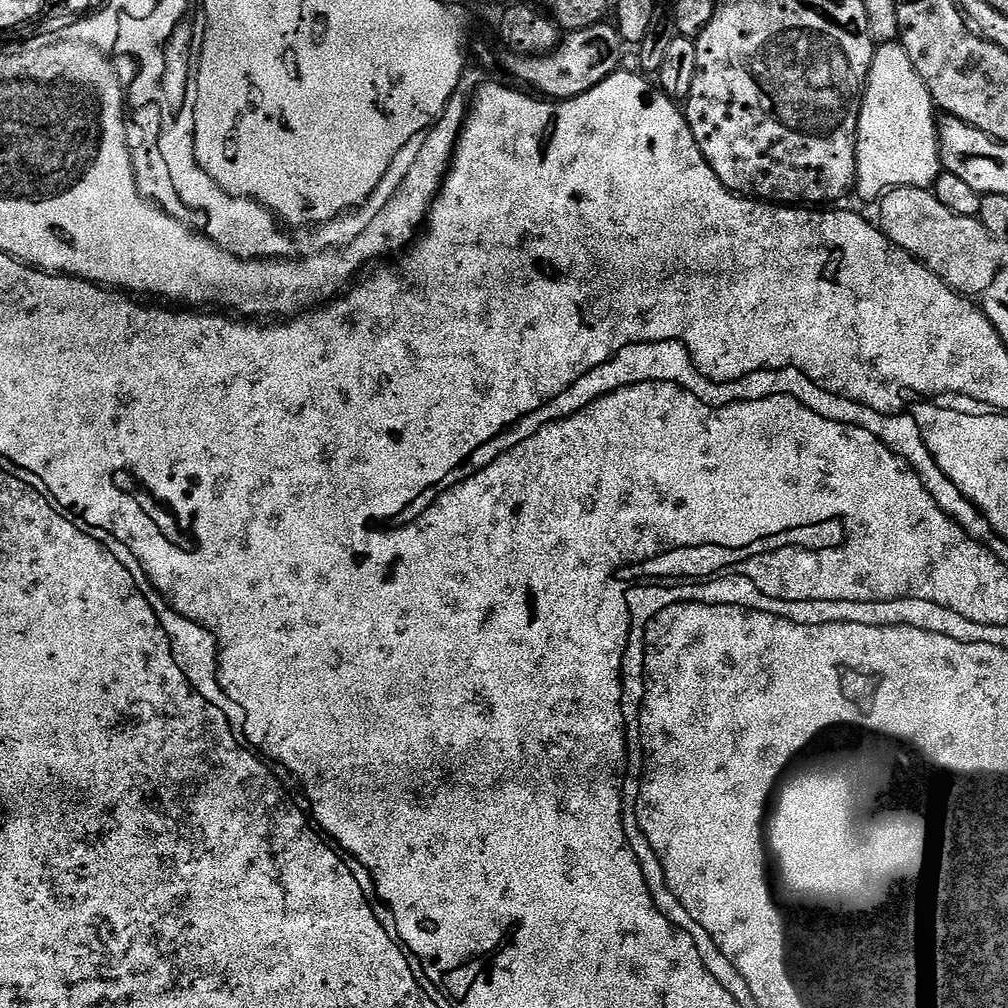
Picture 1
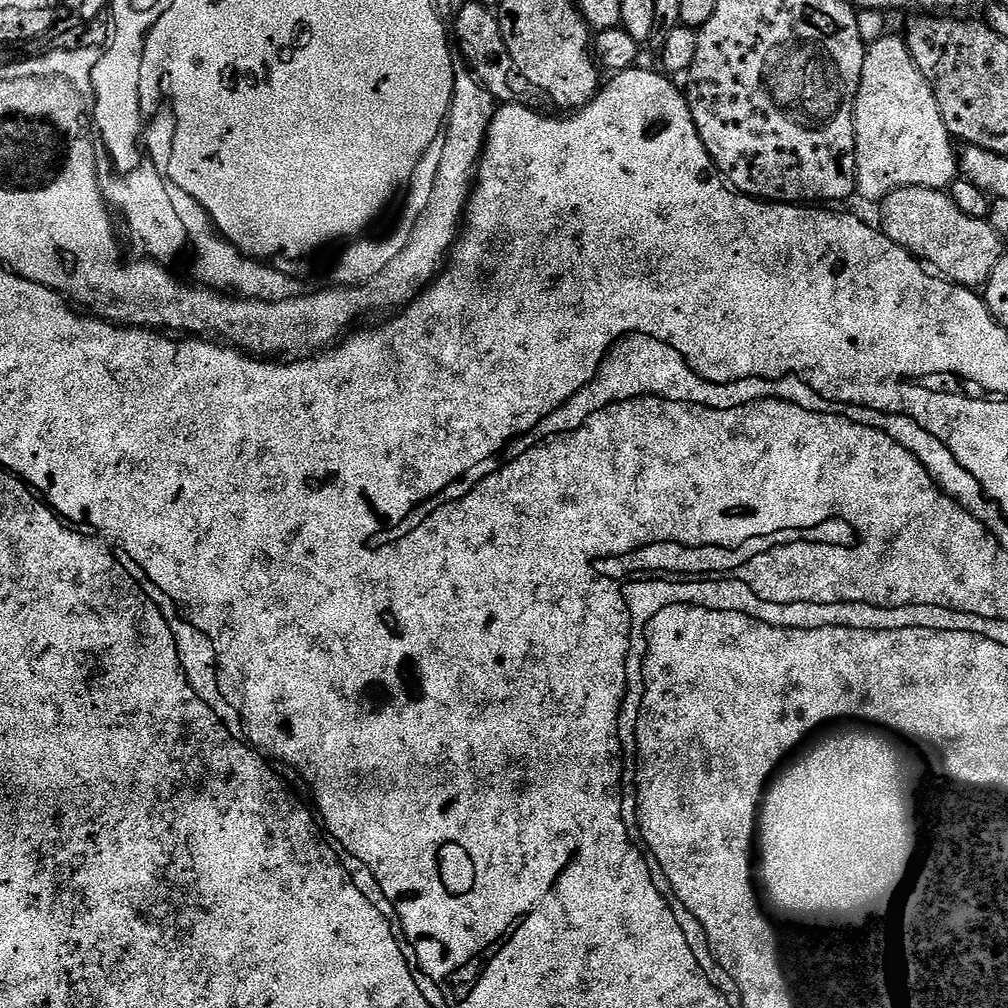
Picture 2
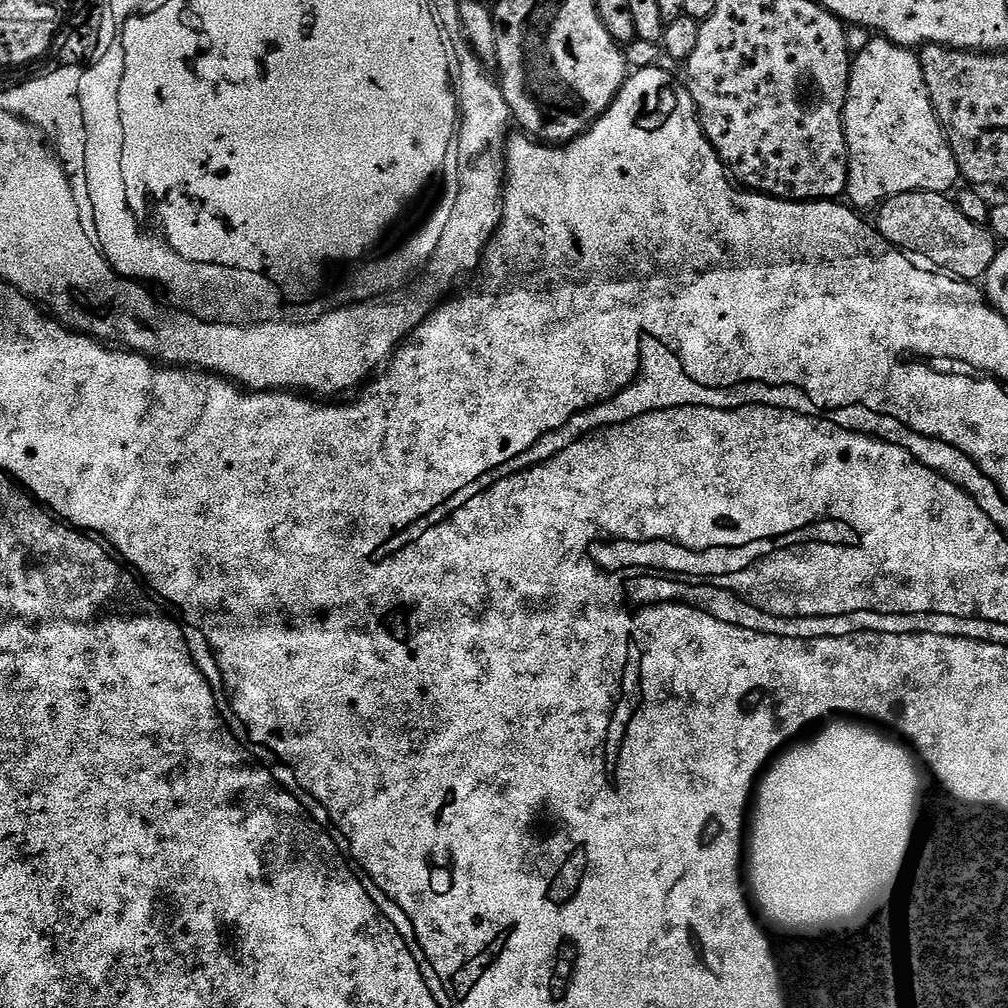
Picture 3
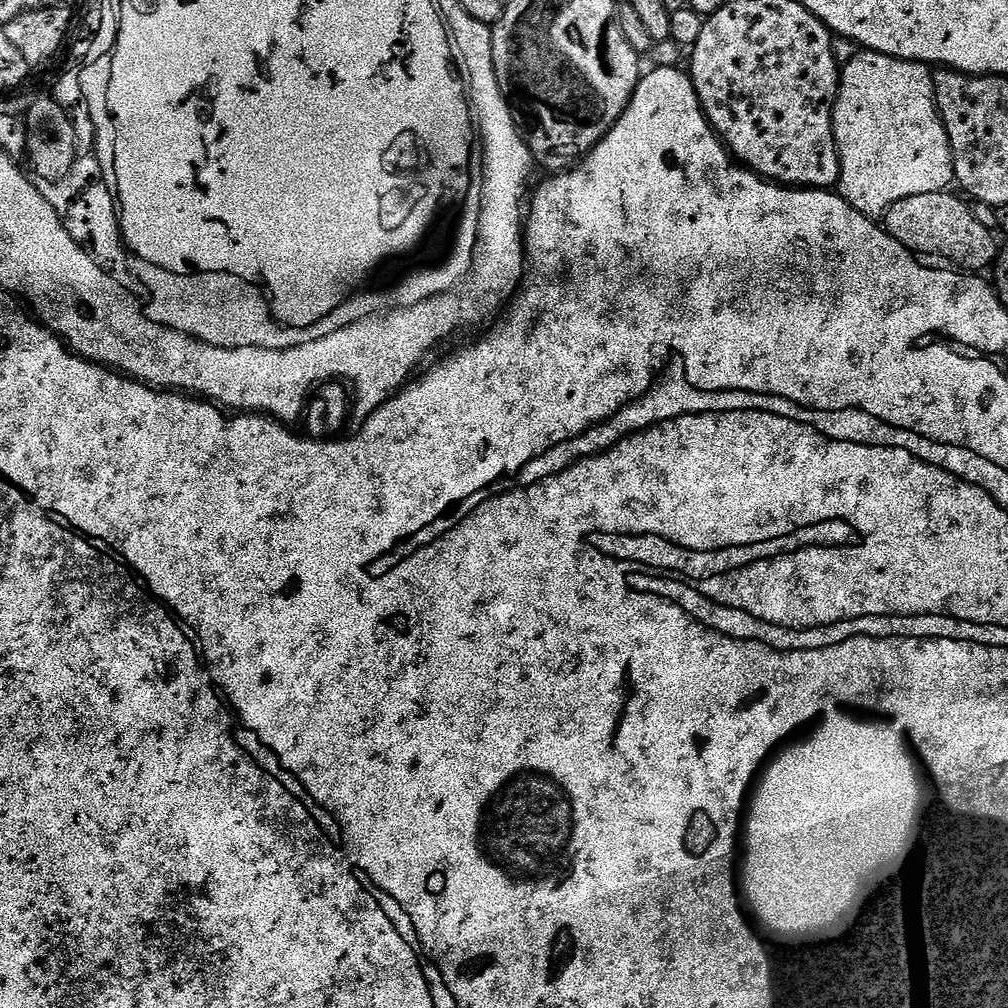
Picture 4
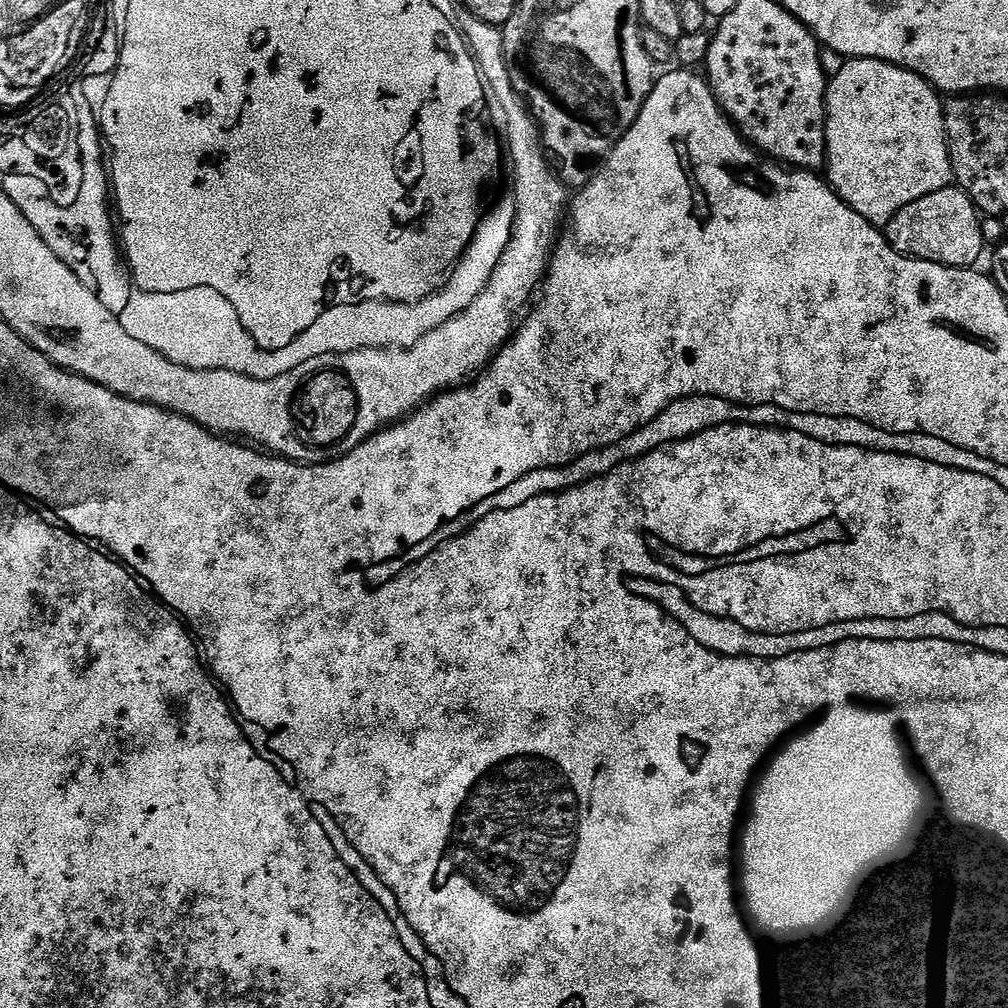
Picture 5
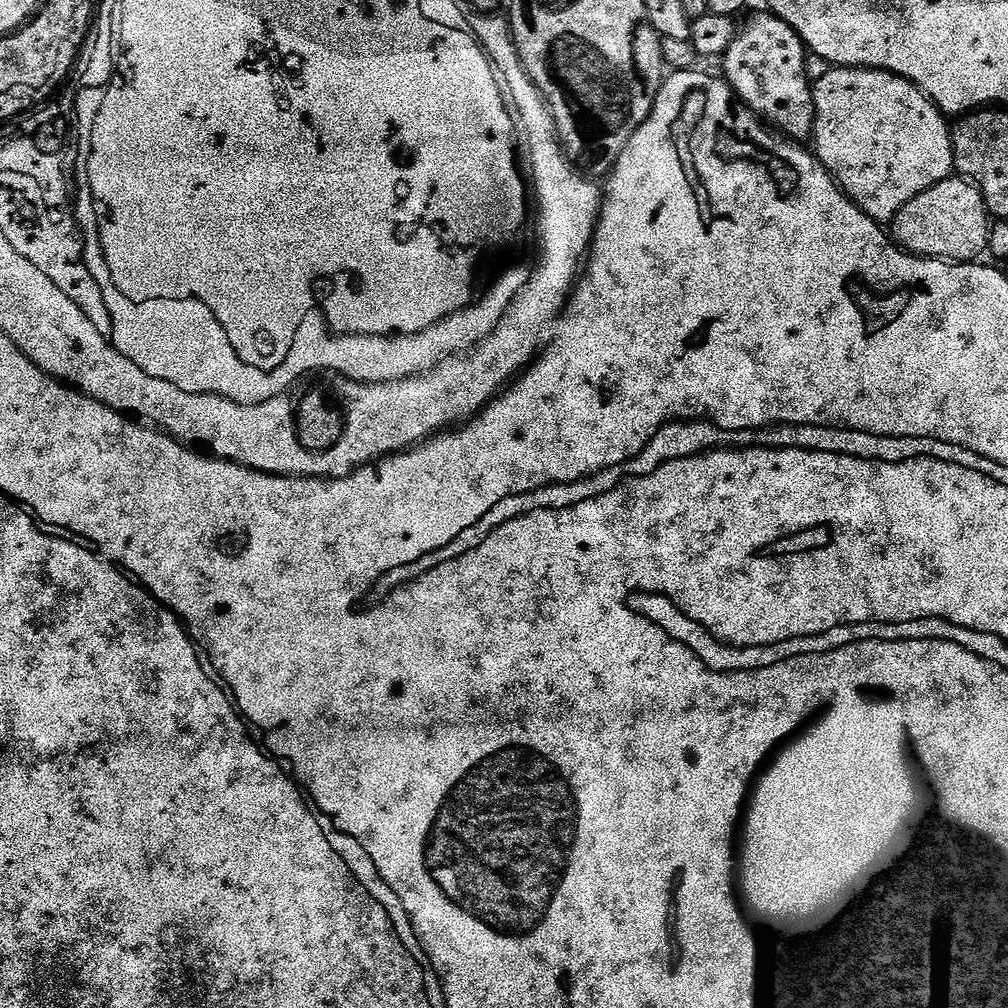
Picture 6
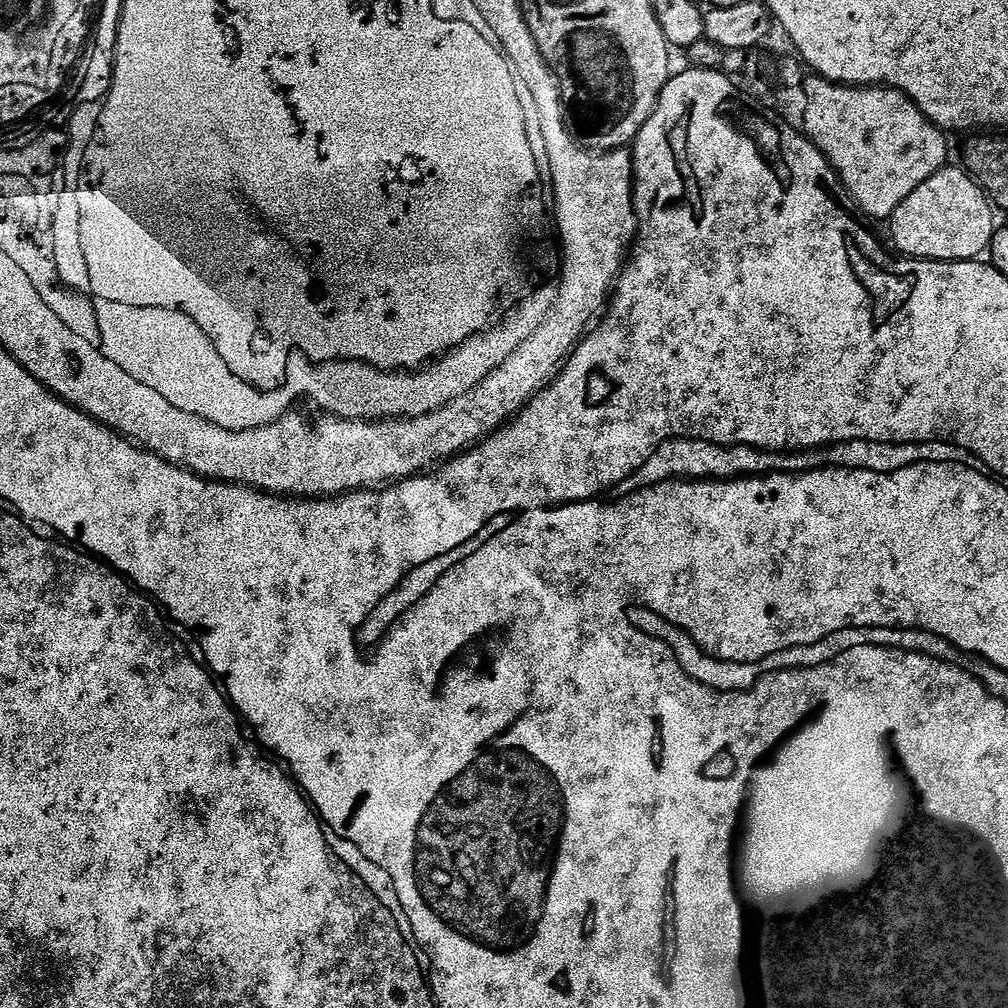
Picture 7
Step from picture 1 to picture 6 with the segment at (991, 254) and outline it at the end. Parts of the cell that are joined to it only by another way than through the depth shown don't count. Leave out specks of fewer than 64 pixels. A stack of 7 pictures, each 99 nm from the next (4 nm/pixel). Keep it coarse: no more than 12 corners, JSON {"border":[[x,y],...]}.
{"border":[[949,178],[906,202],[890,236],[914,256],[985,255],[982,194]]}

